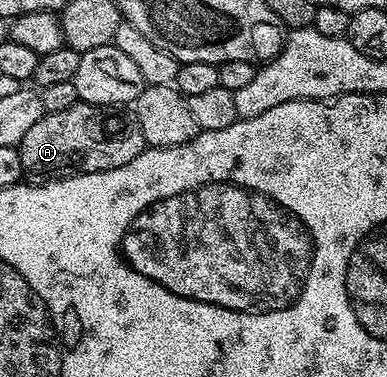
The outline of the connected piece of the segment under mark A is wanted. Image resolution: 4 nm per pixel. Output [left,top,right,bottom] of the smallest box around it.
[17,101,147,184]

